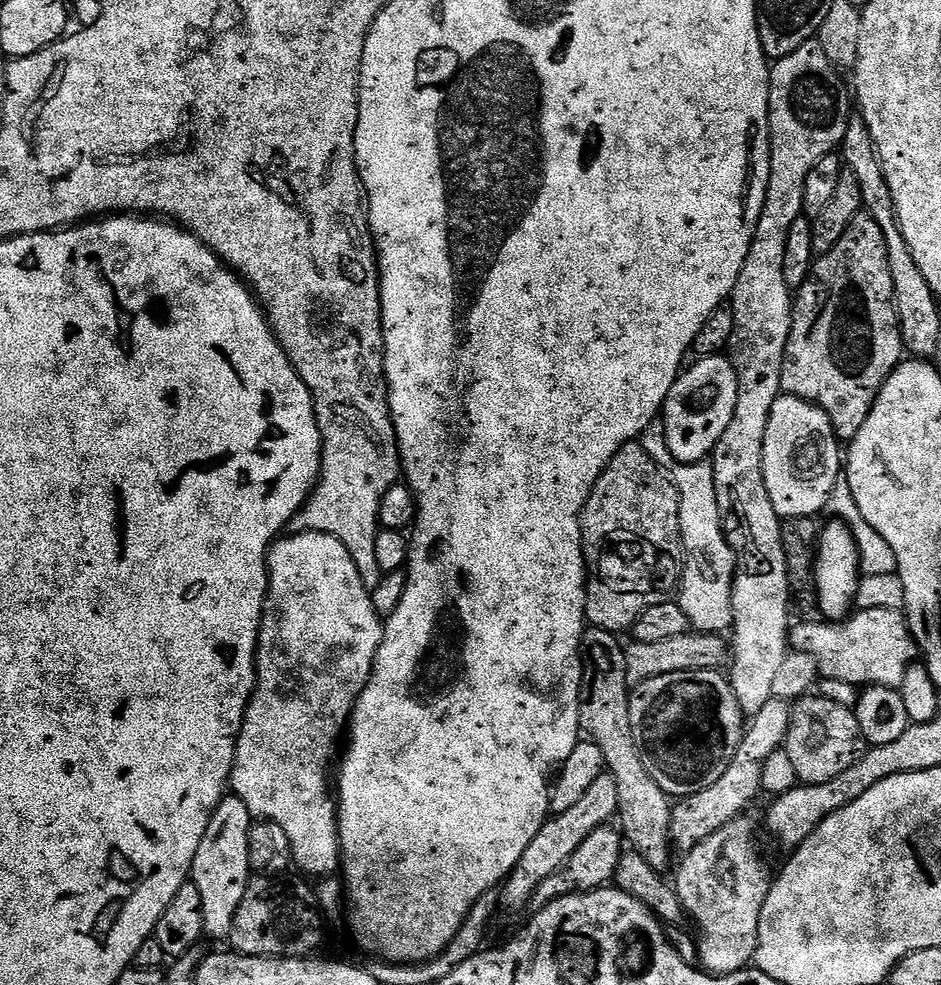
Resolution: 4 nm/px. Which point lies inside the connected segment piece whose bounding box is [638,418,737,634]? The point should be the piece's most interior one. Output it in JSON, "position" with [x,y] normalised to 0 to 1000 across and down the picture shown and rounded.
{"position":[749,599]}

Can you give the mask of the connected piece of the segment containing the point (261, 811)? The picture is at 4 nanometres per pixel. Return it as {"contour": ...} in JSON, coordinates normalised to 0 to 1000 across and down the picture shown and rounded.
{"contour":[[[341,540],[309,541],[296,545],[290,549],[285,560],[285,603],[281,609],[278,631],[274,644],[274,656],[272,657],[272,699],[264,714],[264,720],[257,733],[257,741],[251,750],[251,764],[249,765],[249,778],[247,779],[245,803],[266,822],[270,830],[277,832],[290,832],[304,843],[304,851],[308,851],[310,860],[310,872],[313,880],[320,881],[328,890],[344,891],[362,880],[361,872],[361,835],[359,831],[359,812],[356,807],[349,805],[349,779],[353,776],[353,766],[357,763],[357,750],[371,738],[374,721],[378,711],[389,692],[393,690],[395,676],[402,656],[408,651],[409,630],[397,619],[393,599],[385,591],[380,577],[372,564],[371,558],[354,543]]]}

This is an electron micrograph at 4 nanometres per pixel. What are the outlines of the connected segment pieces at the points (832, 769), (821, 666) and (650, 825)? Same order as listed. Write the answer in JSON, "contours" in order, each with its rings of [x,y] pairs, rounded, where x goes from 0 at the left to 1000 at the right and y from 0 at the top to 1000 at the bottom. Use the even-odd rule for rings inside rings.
{"contours":[[[[860,705],[853,711],[845,712],[842,722],[842,733],[837,738],[835,758],[840,771],[844,774],[844,782],[848,782],[850,796],[872,796],[882,794],[882,790],[891,790],[895,782],[903,782],[908,774],[914,773],[923,761],[923,753],[916,745],[915,735],[910,731],[909,722],[891,721],[886,713],[870,705]]],[[[913,618],[906,620],[900,627],[888,631],[875,631],[870,634],[867,629],[859,629],[855,634],[850,634],[841,639],[840,642],[840,654],[843,659],[847,662],[855,662],[861,664],[867,672],[869,672],[869,680],[871,681],[872,687],[877,690],[889,690],[891,692],[903,692],[911,696],[930,696],[933,698],[950,698],[956,699],[959,696],[959,688],[963,684],[968,674],[974,673],[976,670],[976,655],[973,649],[969,646],[969,641],[965,638],[965,626],[962,622],[954,618]]],[[[626,637],[616,650],[616,671],[618,672],[618,701],[616,702],[616,741],[624,750],[631,752],[635,761],[640,761],[640,770],[644,783],[657,797],[657,836],[658,844],[670,858],[671,864],[682,867],[691,879],[701,886],[709,886],[715,880],[714,834],[715,813],[710,805],[691,790],[691,782],[687,782],[687,774],[680,764],[680,754],[674,749],[674,737],[670,737],[670,695],[665,684],[664,655],[659,654],[660,647],[654,642],[645,642],[639,638]]]]}

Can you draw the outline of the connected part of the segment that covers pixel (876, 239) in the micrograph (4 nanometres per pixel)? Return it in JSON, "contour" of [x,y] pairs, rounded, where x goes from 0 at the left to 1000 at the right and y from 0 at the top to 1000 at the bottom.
{"contour":[[[915,217],[903,225],[903,234],[895,238],[886,254],[866,261],[863,277],[845,297],[842,310],[840,343],[831,368],[829,397],[868,410],[882,424],[886,441],[894,449],[904,449],[916,437],[925,416],[946,380],[962,364],[963,354],[956,338],[956,324],[952,318],[950,282],[946,282],[946,262],[937,229],[929,221]]]}

